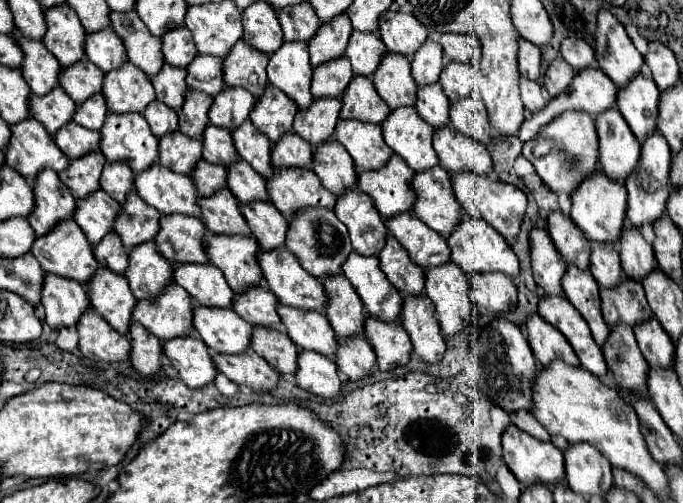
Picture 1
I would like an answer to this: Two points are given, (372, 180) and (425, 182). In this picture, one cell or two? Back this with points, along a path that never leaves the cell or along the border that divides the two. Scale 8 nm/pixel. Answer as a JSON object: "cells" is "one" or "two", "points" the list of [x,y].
{"cells":"two","points":[[412,212],[412,209],[415,207],[418,198],[418,196],[416,195],[415,187],[413,186],[413,180],[415,179],[417,172]]}

